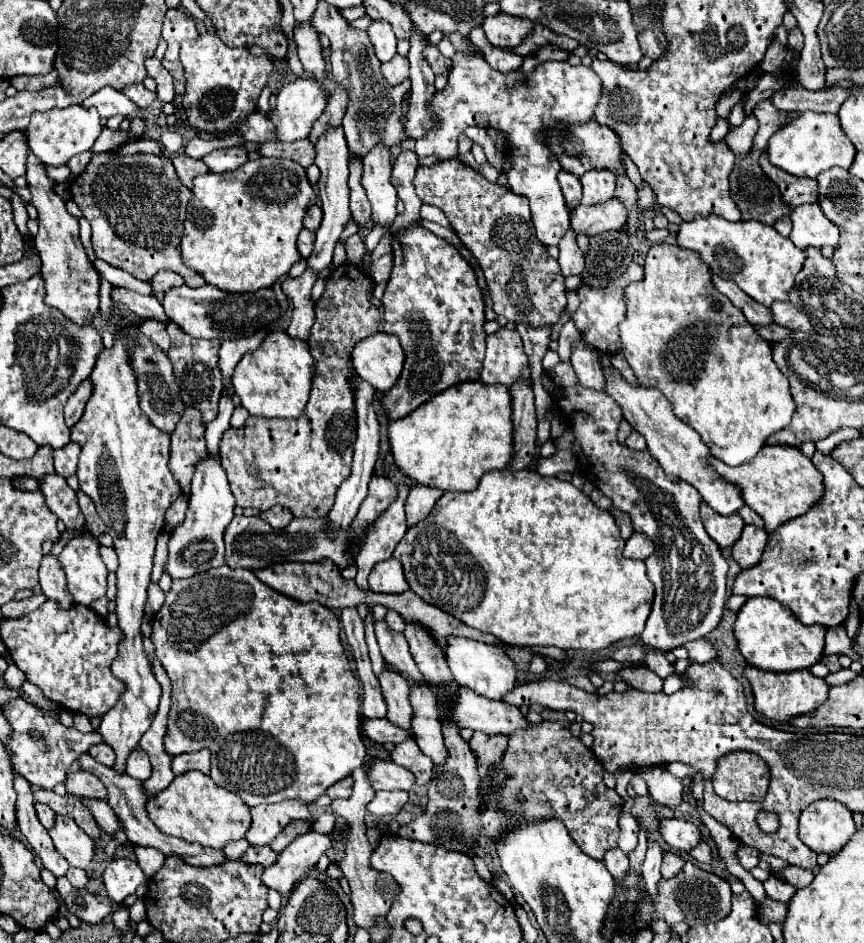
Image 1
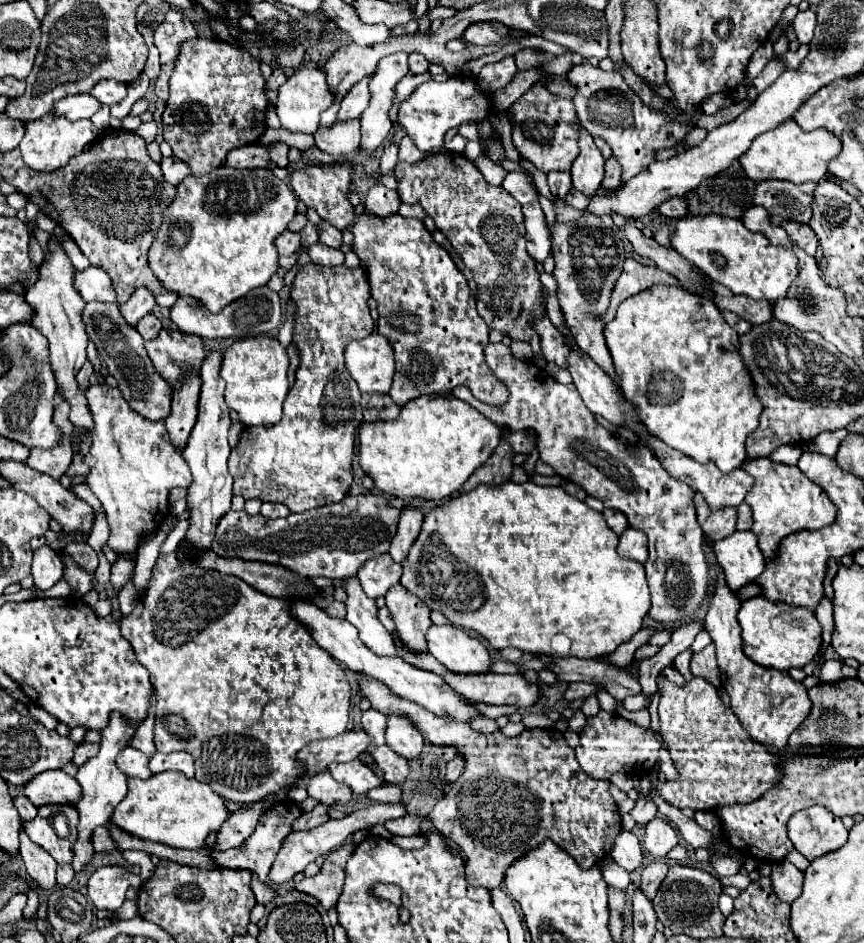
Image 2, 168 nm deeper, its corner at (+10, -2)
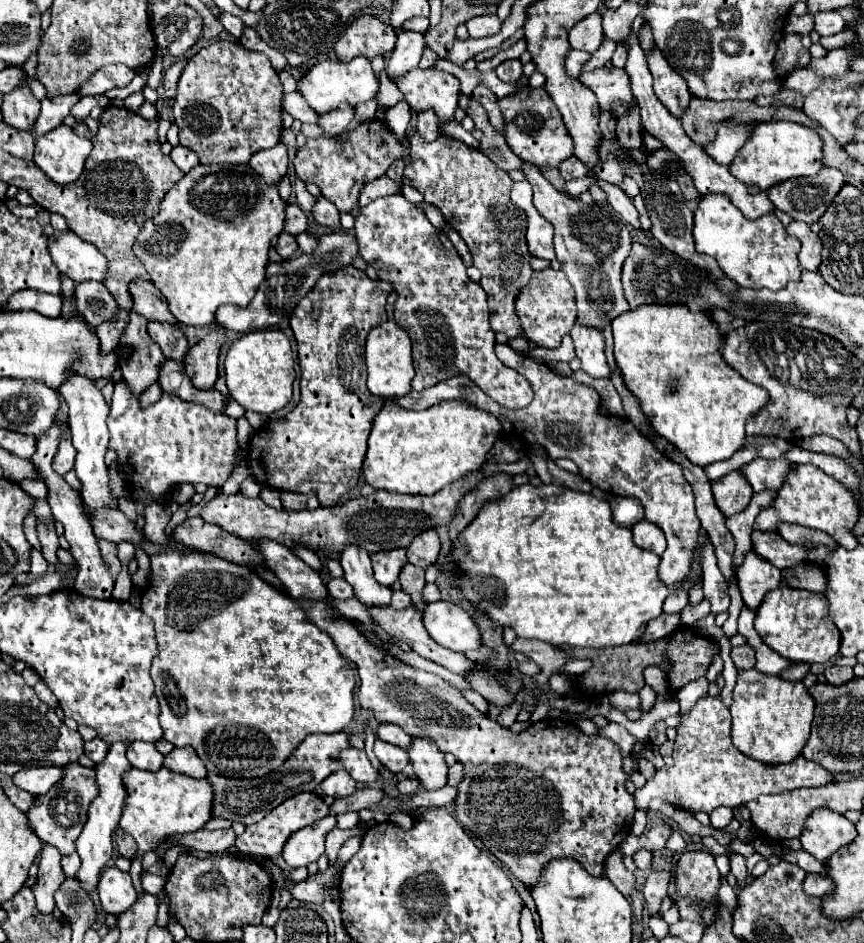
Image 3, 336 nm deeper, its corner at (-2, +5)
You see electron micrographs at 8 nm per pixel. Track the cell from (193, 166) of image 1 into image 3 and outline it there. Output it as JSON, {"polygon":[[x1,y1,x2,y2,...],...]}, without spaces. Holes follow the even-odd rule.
{"polygon":[[174,146,170,152,170,158,182,172,188,172,198,164,198,156,192,150,186,150,184,146]]}

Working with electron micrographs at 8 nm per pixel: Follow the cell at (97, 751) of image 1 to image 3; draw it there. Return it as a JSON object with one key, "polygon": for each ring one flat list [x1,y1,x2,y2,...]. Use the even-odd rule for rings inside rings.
{"polygon":[[94,738,90,742,84,742,84,754,94,762,94,764,100,764,104,760,108,752,108,744,102,742,100,738]]}

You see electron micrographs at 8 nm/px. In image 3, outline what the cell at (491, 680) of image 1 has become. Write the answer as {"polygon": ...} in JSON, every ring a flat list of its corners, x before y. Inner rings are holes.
{"polygon":[[438,600,428,602,422,614,422,622,430,638,440,646,454,652,466,652,480,648,480,632,472,616,458,604]]}

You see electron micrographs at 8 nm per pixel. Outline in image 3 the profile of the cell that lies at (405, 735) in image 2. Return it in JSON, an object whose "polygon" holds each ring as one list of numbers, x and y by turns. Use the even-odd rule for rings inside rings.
{"polygon":[[414,738,414,746,408,750,414,774,426,790,438,790,446,786,448,766,444,754,434,746,434,742,424,738]]}

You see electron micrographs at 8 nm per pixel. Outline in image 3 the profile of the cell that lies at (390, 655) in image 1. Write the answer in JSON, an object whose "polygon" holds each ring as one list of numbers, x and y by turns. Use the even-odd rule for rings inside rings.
{"polygon":[[356,544,346,546,344,552,340,554,340,564,344,568,346,582,354,588,354,596,364,606,388,606,390,604,392,590,376,582,372,574,370,554,364,548]]}

